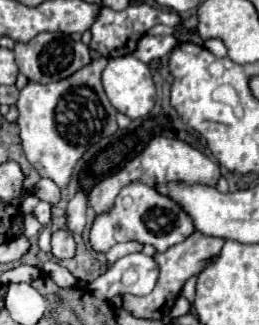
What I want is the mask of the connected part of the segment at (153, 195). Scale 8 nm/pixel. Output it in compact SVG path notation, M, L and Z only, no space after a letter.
M133 182L119 192L109 212L95 216L91 230L89 230L89 246L95 252L109 252L109 248L119 242L135 240L139 244L155 246L157 252L165 252L167 248L183 242L193 232L195 228L191 224L191 218L183 212L179 204L175 204L167 196L161 196L147 184Z

